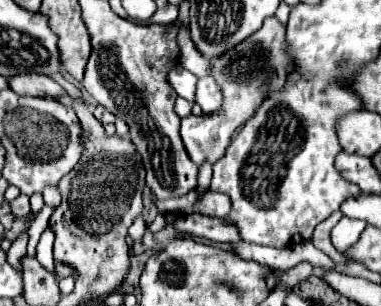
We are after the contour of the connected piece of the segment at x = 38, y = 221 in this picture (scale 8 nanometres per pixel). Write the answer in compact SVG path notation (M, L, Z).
M45 205L45 207L37 213L35 221L31 223L31 227L29 227L29 247L27 247L29 253L35 253L37 241L39 241L39 237L41 237L41 233L47 229L47 225L49 225L49 217L53 215L53 211L55 211L55 209L53 209L51 205Z

